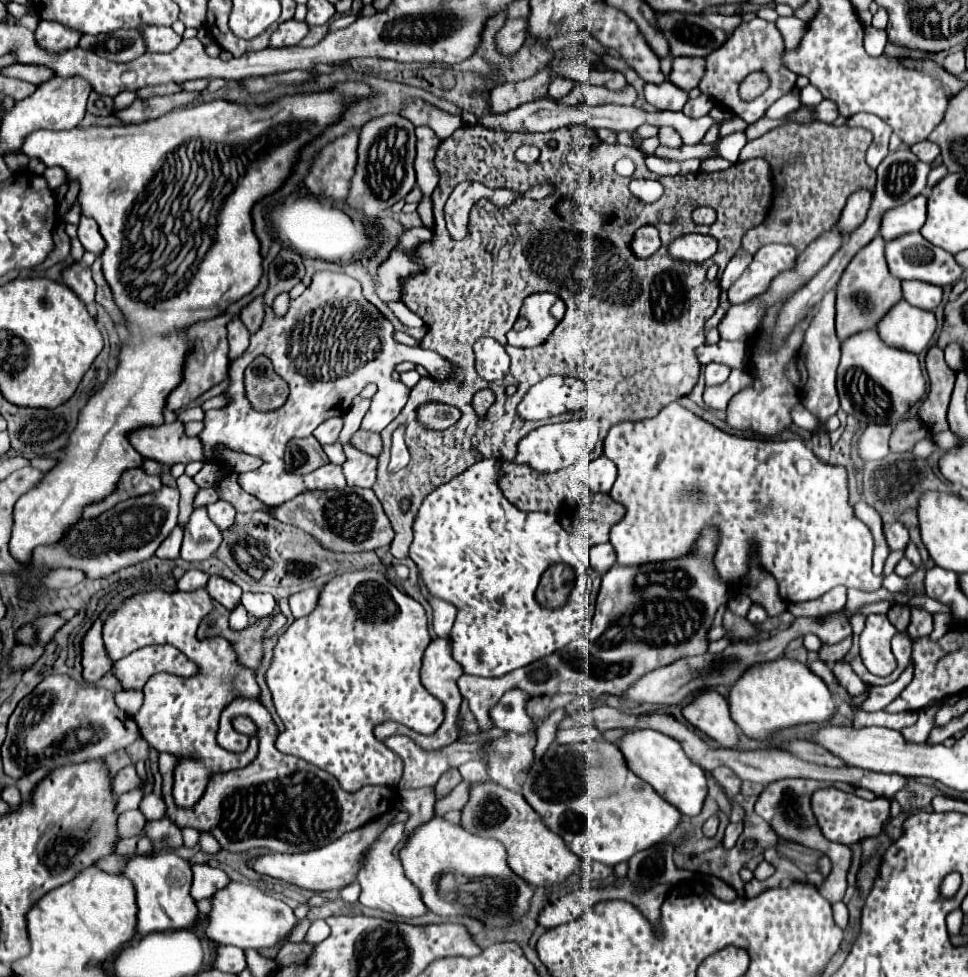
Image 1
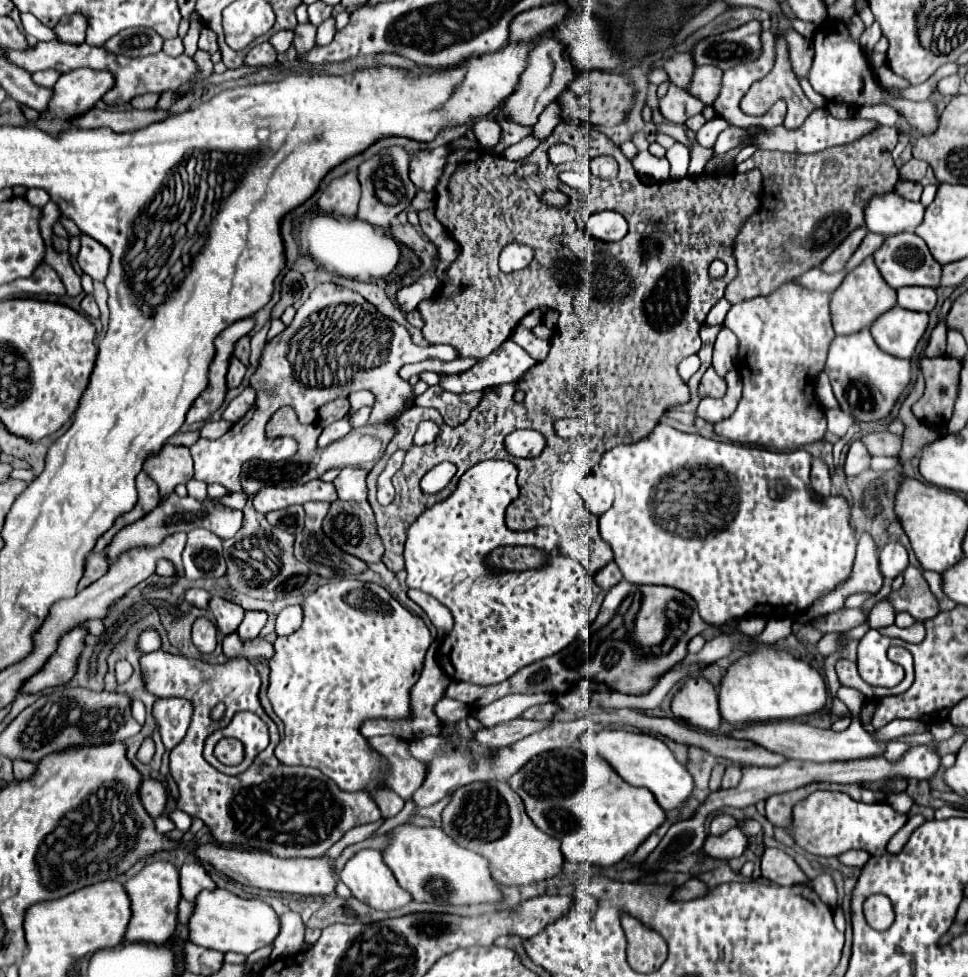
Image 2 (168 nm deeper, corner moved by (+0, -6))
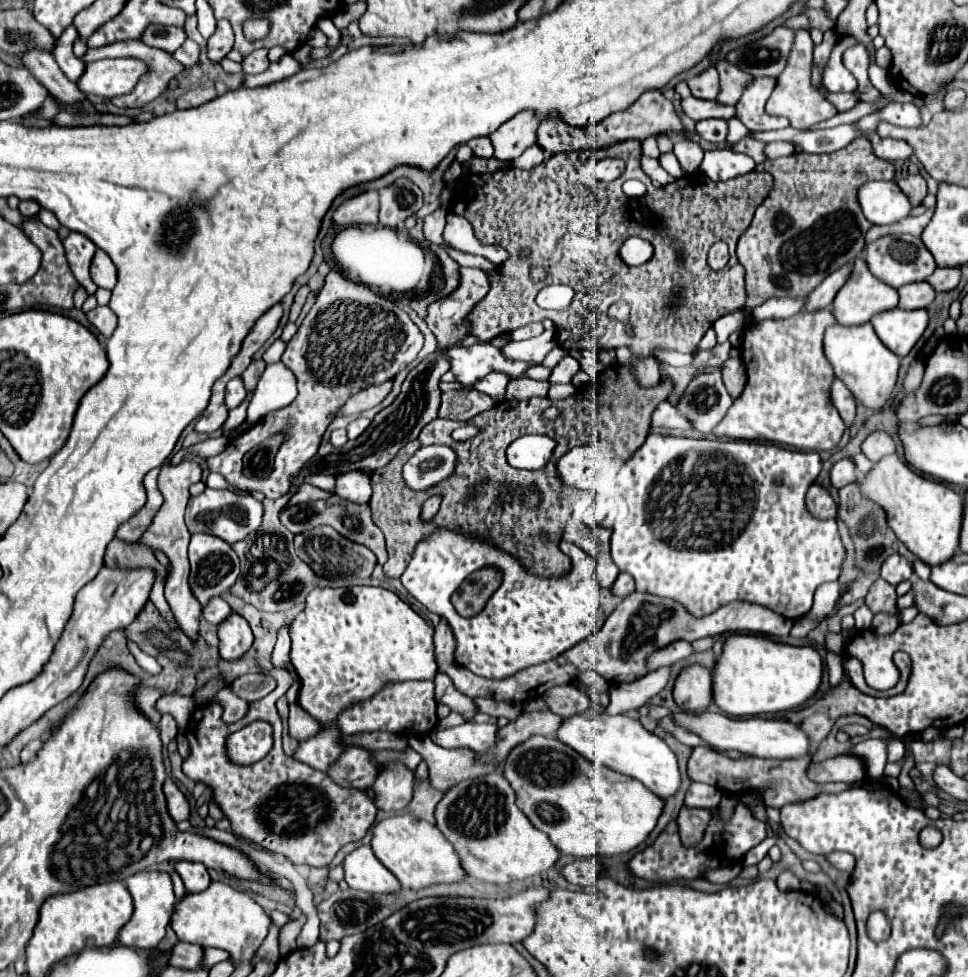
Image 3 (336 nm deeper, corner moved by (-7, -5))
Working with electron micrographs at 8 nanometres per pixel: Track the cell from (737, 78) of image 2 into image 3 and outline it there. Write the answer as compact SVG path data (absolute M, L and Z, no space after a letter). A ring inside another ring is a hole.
M758 77L752 85L744 91L742 99L736 105L736 117L752 131L772 131L772 129L784 129L788 127L786 117L772 117L766 113L766 101L776 85L776 79Z

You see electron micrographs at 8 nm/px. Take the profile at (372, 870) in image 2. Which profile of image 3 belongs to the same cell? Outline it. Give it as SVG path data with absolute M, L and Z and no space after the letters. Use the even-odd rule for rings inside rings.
M360 845L342 861L344 881L348 887L370 893L396 893L400 891L398 879L378 863L370 845Z

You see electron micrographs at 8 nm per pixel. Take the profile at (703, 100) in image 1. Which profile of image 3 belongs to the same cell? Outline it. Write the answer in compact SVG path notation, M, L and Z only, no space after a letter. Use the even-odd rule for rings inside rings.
M704 119L696 123L696 133L708 143L726 143L728 123L724 119Z

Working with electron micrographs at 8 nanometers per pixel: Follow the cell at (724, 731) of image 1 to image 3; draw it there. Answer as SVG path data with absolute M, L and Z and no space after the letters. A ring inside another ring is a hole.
M702 665L686 667L674 683L674 701L682 711L698 713L712 703L712 675Z

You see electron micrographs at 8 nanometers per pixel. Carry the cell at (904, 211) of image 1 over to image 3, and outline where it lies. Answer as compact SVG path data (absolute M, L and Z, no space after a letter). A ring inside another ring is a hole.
M870 181L858 189L864 217L874 225L888 225L908 217L912 205L894 181Z

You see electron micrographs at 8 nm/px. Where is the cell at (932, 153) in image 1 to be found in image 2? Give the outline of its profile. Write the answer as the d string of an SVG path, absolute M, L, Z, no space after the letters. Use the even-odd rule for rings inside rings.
M877 126L867 136L861 136L859 140L853 140L851 144L833 146L823 152L815 154L787 154L787 152L769 152L769 150L757 150L751 158L741 162L735 170L747 172L753 168L759 168L763 174L763 196L761 196L761 208L755 212L745 226L741 228L737 240L735 240L735 258L737 258L737 276L727 284L725 298L731 304L755 298L755 296L767 296L771 294L779 284L785 280L799 278L809 268L821 264L841 242L843 238L853 232L855 228L863 226L865 206L873 196L883 196L893 190L899 176L907 180L921 180L929 168L925 160L911 158L907 164L903 164L901 170L895 168L891 152L897 144L897 130L893 126Z

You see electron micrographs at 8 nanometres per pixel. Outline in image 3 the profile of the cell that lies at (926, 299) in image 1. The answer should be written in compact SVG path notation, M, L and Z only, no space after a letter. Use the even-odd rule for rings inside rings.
M926 281L902 285L898 289L898 295L900 295L900 301L898 301L900 309L924 309L936 297L934 289Z

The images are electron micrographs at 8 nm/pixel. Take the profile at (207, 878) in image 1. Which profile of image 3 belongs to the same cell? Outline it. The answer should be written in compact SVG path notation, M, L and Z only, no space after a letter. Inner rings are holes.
M178 861L174 865L176 873L182 877L186 891L204 891L210 885L208 869L202 863L190 863L190 861Z

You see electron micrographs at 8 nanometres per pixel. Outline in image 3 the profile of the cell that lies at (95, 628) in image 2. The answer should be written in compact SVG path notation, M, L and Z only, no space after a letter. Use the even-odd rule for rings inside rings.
M128 639L128 648L144 671L151 674L158 674L161 671L161 666L157 662L156 658L144 655L144 652L140 650L138 645L130 639Z

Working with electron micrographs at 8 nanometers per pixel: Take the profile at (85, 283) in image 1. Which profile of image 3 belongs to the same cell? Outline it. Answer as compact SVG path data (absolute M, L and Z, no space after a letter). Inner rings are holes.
M96 307L86 317L104 337L110 337L116 329L116 315L110 307Z

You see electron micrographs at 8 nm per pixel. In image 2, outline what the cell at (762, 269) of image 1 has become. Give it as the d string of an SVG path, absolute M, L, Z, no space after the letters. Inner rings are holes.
M787 280L769 296L755 296L743 304L733 304L723 326L733 330L739 338L737 372L743 380L743 398L733 416L715 424L715 432L735 444L759 444L769 450L789 450L821 440L827 430L827 420L815 398L815 378L823 370L829 344L835 338L829 314L829 294L809 290L797 280Z

